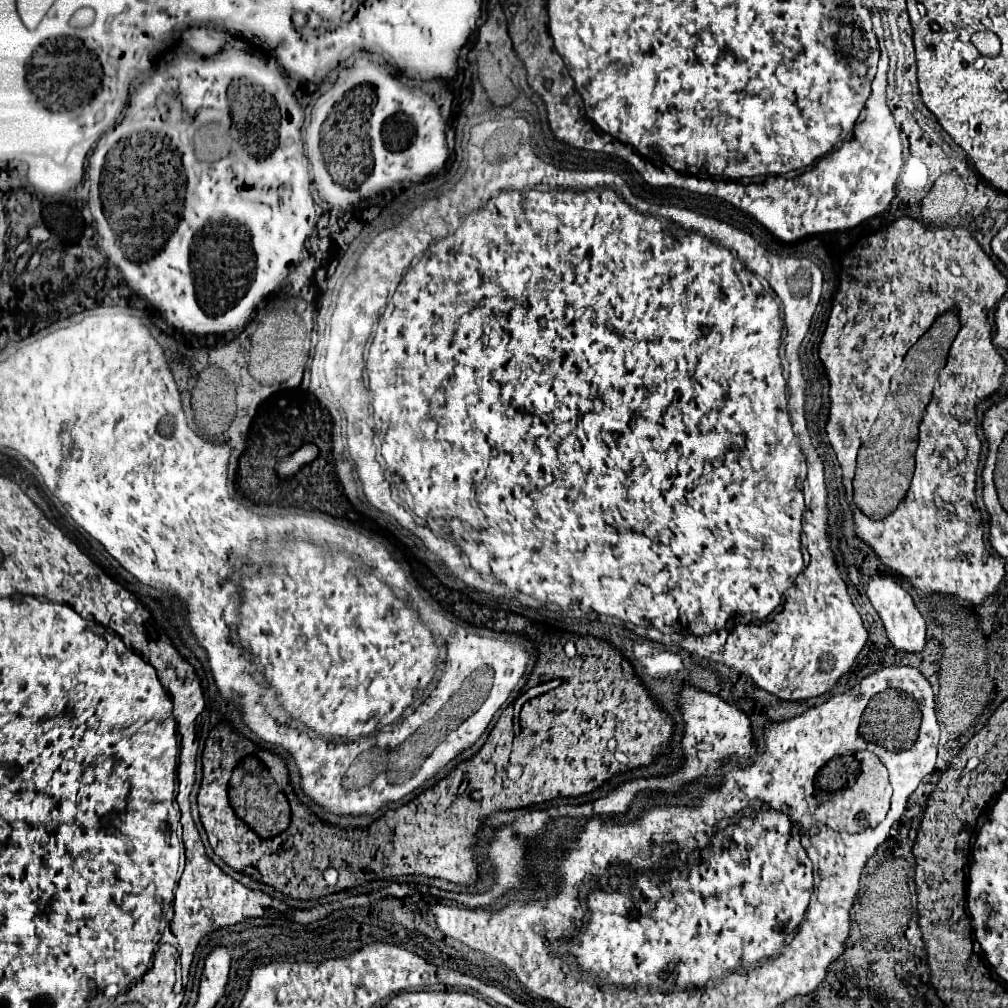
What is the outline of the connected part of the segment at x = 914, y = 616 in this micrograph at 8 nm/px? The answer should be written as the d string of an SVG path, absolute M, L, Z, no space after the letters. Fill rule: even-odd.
M872 574L868 584L866 584L866 596L872 602L872 606L876 608L876 612L880 614L886 634L890 638L890 642L894 644L894 648L902 650L902 652L920 652L924 648L926 642L926 622L922 618L922 614L918 612L914 598L890 576L884 574Z

